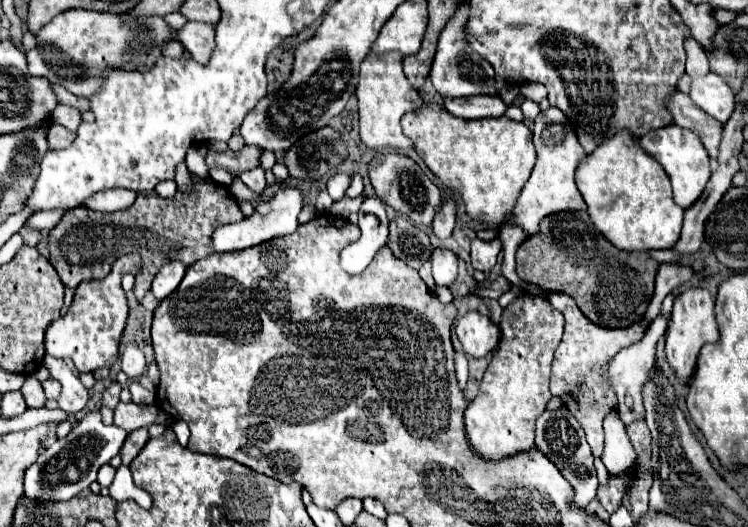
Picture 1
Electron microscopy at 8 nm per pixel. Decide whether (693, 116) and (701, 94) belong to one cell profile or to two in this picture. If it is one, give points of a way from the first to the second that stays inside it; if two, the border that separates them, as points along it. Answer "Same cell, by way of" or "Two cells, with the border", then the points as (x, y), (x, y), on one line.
Two cells, with the border (689, 93), (692, 102), (698, 108), (701, 108), (707, 115), (723, 123)

